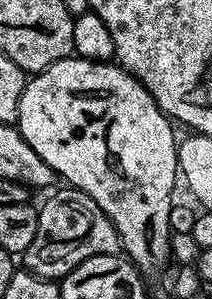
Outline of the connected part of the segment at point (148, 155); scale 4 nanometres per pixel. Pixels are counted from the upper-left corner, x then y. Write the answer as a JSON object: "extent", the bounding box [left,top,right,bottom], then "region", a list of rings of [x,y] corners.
{"extent":[17,55,180,275],"region":[[[74,55],[61,59],[57,63],[45,67],[40,73],[34,74],[28,80],[21,95],[17,128],[19,134],[25,139],[25,143],[29,143],[29,147],[33,147],[33,151],[37,151],[37,155],[41,155],[41,159],[45,159],[45,163],[49,163],[49,167],[53,167],[53,171],[62,180],[64,177],[67,180],[64,182],[70,188],[79,189],[85,195],[89,195],[89,199],[93,199],[93,203],[97,203],[97,207],[101,207],[101,211],[105,211],[105,215],[109,215],[113,227],[119,233],[119,243],[122,252],[126,254],[140,273],[150,275],[150,273],[155,273],[158,269],[166,267],[167,260],[171,257],[171,239],[173,240],[169,219],[170,209],[173,204],[171,196],[175,193],[175,181],[177,185],[177,178],[180,176],[179,146],[177,144],[177,136],[175,137],[176,126],[167,114],[160,111],[153,99],[153,95],[149,95],[149,91],[133,74],[125,72],[122,65],[111,61],[90,61],[84,57]]]}

